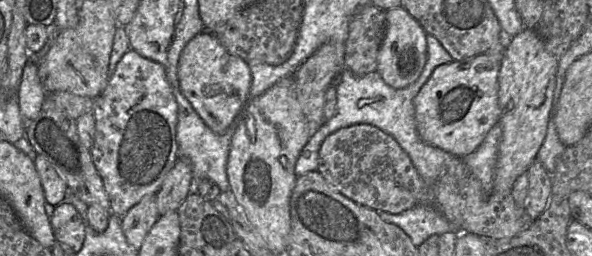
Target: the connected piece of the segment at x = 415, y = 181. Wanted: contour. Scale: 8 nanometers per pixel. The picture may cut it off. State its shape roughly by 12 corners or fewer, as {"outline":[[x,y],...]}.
{"outline":[[368,124],[327,136],[317,171],[360,205],[431,204],[456,230],[512,238],[534,221],[484,194],[462,157],[428,185]]}

